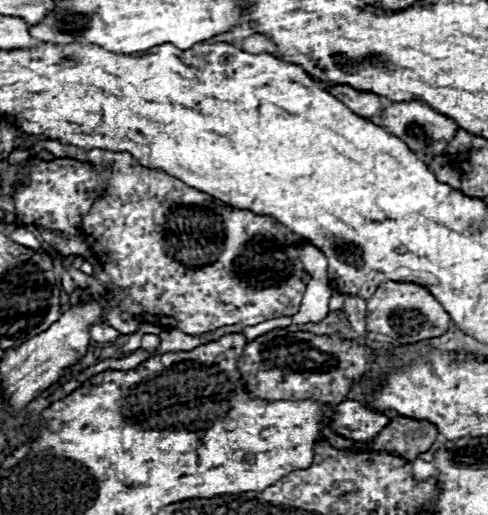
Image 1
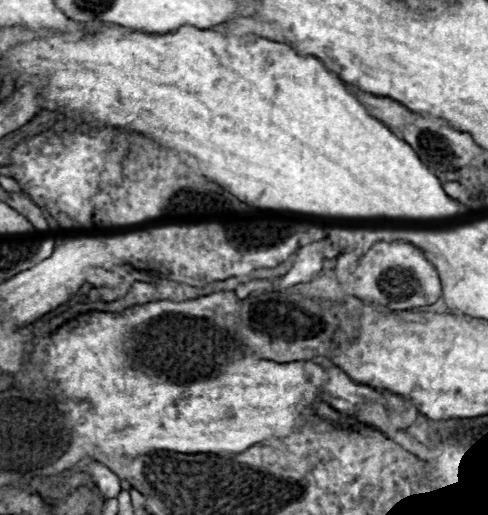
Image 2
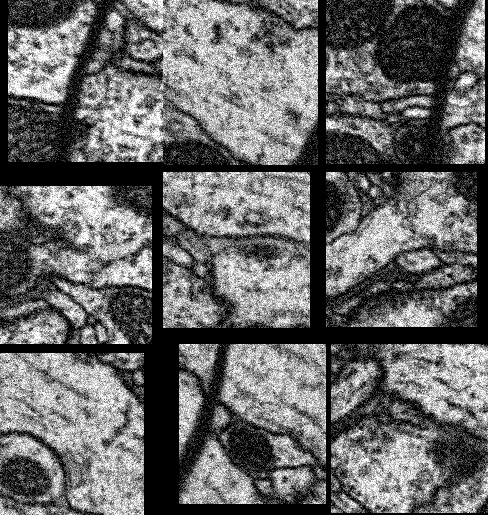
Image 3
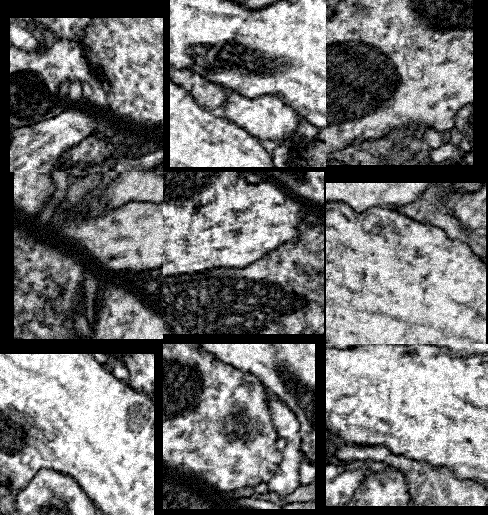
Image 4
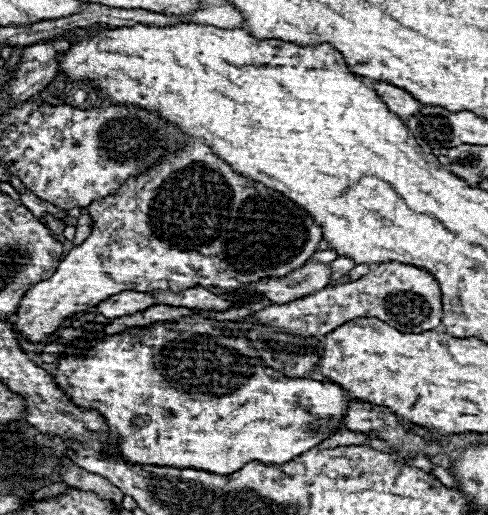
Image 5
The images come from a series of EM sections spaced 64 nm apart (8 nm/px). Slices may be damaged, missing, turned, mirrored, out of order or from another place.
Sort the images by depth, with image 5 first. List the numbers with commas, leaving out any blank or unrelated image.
5, 3, 2, 1, 4

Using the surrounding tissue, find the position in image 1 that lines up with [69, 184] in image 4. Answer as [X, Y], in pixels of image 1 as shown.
[401, 351]

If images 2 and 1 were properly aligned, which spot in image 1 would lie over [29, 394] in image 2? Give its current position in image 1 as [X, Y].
[49, 457]

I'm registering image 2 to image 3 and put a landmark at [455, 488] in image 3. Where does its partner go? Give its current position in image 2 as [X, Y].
[134, 188]

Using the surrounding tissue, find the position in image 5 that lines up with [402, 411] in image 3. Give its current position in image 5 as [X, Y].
[74, 98]

